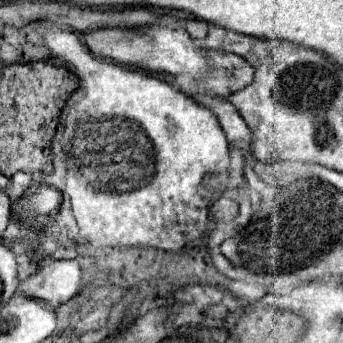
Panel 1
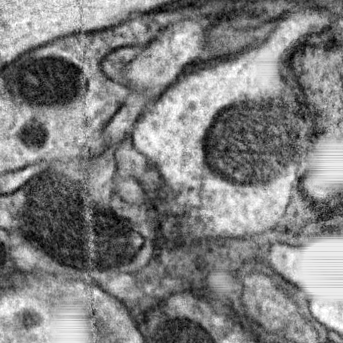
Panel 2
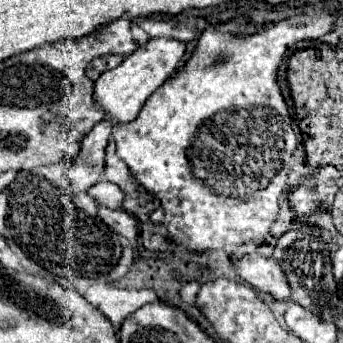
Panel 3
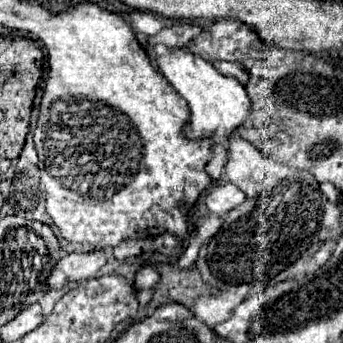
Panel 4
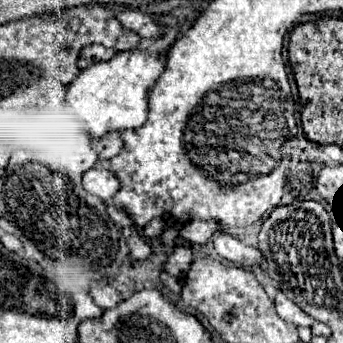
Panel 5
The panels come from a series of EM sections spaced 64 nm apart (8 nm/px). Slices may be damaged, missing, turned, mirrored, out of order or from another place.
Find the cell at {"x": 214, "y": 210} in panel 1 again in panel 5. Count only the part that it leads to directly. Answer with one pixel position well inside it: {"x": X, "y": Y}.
{"x": 101, "y": 183}

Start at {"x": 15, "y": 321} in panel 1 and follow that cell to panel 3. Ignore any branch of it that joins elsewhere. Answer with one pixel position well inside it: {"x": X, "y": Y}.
{"x": 303, "y": 323}

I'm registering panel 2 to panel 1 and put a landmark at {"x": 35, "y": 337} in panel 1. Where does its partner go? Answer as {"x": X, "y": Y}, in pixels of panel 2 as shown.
{"x": 331, "y": 323}

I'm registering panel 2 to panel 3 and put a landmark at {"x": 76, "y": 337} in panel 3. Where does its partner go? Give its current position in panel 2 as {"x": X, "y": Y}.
{"x": 100, "y": 331}

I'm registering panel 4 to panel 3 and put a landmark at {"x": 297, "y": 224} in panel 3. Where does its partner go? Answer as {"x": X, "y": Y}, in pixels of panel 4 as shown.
{"x": 32, "y": 220}

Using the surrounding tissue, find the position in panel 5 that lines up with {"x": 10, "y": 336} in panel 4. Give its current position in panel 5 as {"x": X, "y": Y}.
{"x": 310, "y": 324}

